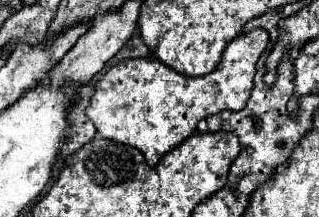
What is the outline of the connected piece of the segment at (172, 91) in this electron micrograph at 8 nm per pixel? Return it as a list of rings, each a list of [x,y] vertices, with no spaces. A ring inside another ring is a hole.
[[[265,29],[239,35],[227,45],[221,63],[201,77],[179,75],[155,57],[119,61],[97,81],[87,117],[95,123],[101,137],[137,147],[149,165],[157,165],[165,153],[195,133],[199,119],[223,109],[241,111],[245,107],[253,87],[255,63],[267,43],[269,33]]]

